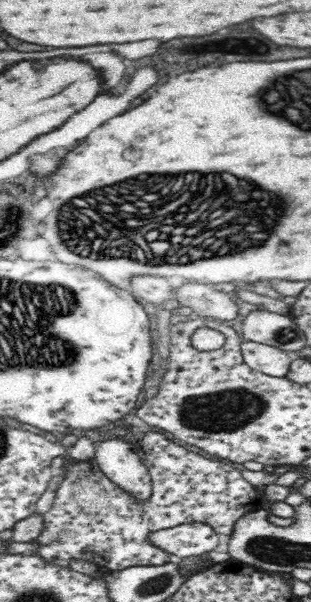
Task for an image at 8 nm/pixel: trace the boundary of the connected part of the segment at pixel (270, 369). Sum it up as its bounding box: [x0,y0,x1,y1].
[241,341,293,377]

